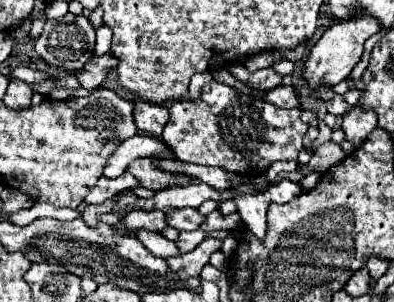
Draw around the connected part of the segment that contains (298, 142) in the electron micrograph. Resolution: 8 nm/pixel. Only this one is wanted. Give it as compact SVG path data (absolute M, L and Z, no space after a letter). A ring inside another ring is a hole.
M211 80L203 86L201 100L193 102L187 98L181 98L171 104L169 108L169 122L163 130L163 142L175 152L175 156L183 162L195 162L203 166L221 166L231 172L237 172L241 176L263 176L267 168L277 160L297 160L299 150L303 148L303 136L307 132L307 124L301 120L301 108L277 108L273 104L267 104L265 100L243 96L237 90L233 90L227 84Z

